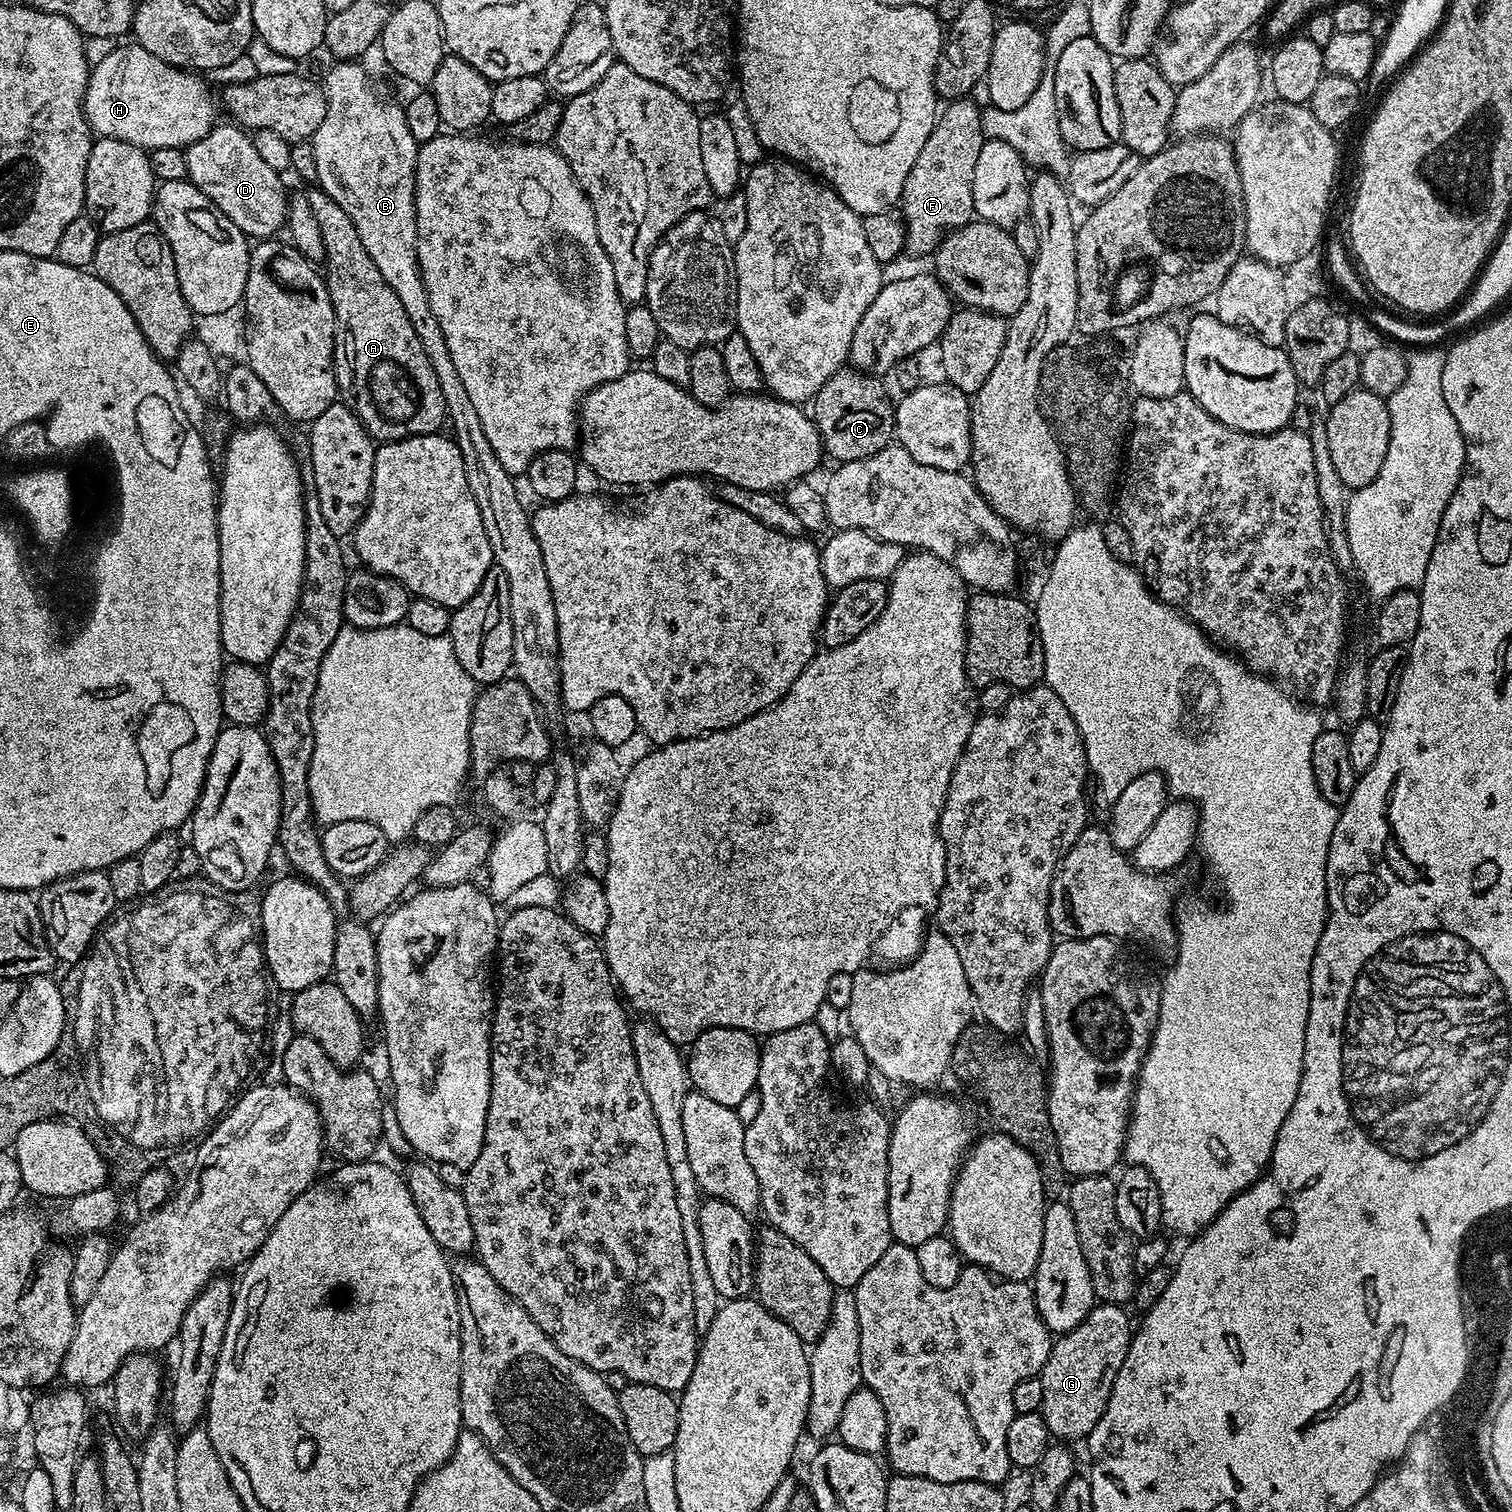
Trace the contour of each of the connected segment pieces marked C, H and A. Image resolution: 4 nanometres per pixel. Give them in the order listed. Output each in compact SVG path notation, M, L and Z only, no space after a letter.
M845 366L839 368L824 383L822 390L818 390L818 394L812 397L810 401L810 419L816 425L823 451L827 455L829 452L836 459L836 462L870 458L881 452L883 448L889 447L896 427L896 413L893 397L888 397L888 392L884 389L884 384L880 380L883 379L879 375L871 372L859 372L854 367Z
M129 42L125 48L106 53L97 64L95 61L91 65L84 95L84 117L88 119L88 124L97 137L118 138L145 150L162 146L184 148L207 135L218 120L217 101L216 104L212 101L207 82L196 76L199 75L195 71L173 68L171 64L162 62L162 58L154 58L154 54L150 54L150 50L146 50L141 44Z
M319 186L309 188L312 189L307 189L306 195L310 210L314 210L314 219L322 229L322 244L326 246L326 283L336 319L336 349L332 355L332 365L336 367L339 399L352 409L377 442L439 433L440 423L443 425L446 420L442 386L438 386L438 374L434 374L430 358L426 358L426 350L422 350L422 342L418 334L414 334L414 326L410 326L410 318L406 318L406 310L402 310L398 294L390 290L386 278L382 278L378 266L374 266L374 258L366 254L362 238L358 238L358 230L354 230L354 222L350 222L350 214L346 214L346 210L342 210L342 206L338 206L338 202L334 202L334 198L327 196Z

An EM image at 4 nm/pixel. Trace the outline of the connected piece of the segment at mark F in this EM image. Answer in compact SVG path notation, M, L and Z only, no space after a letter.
M968 98L953 100L945 108L948 109L945 112L943 109L937 115L934 130L930 134L930 138L926 138L926 146L922 146L910 174L906 174L906 186L902 190L898 205L899 215L904 221L907 247L909 249L916 248L916 252L920 256L926 255L927 252L927 256L935 253L940 241L949 232L974 220L976 211L974 206L974 165L978 163L978 154L982 154L982 146L986 139L980 121L981 109Z

